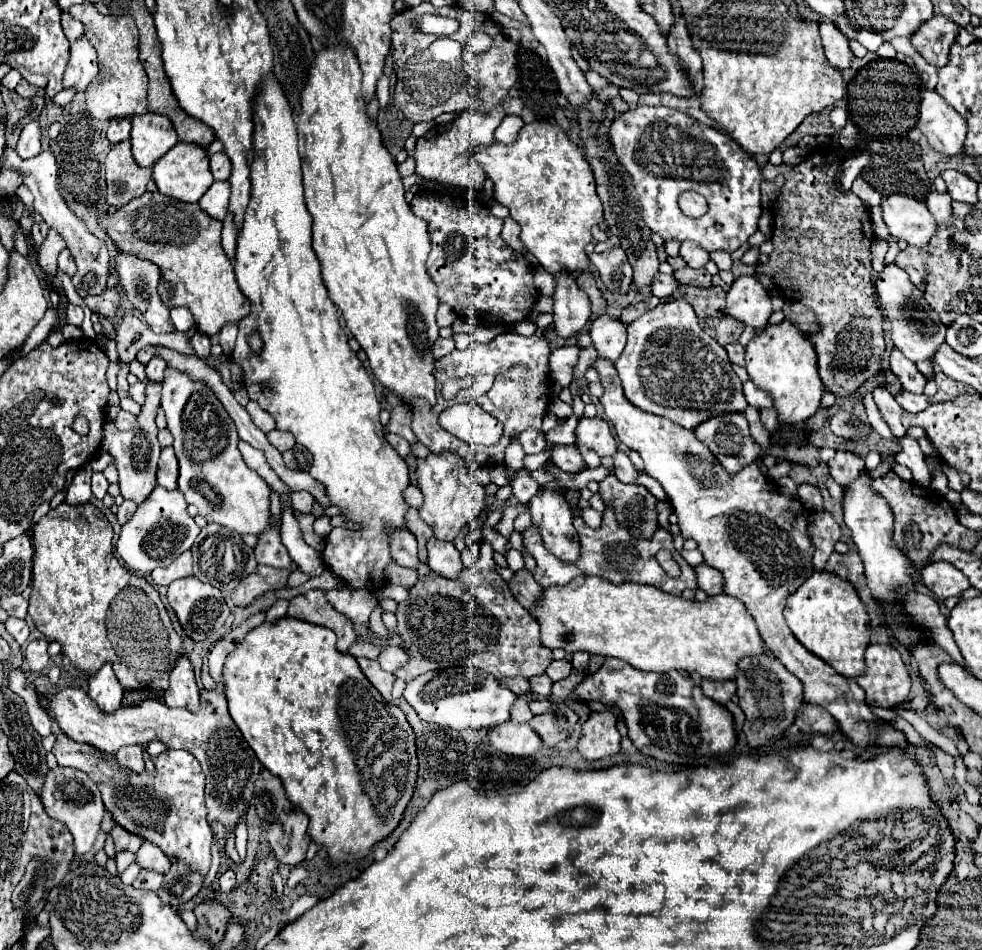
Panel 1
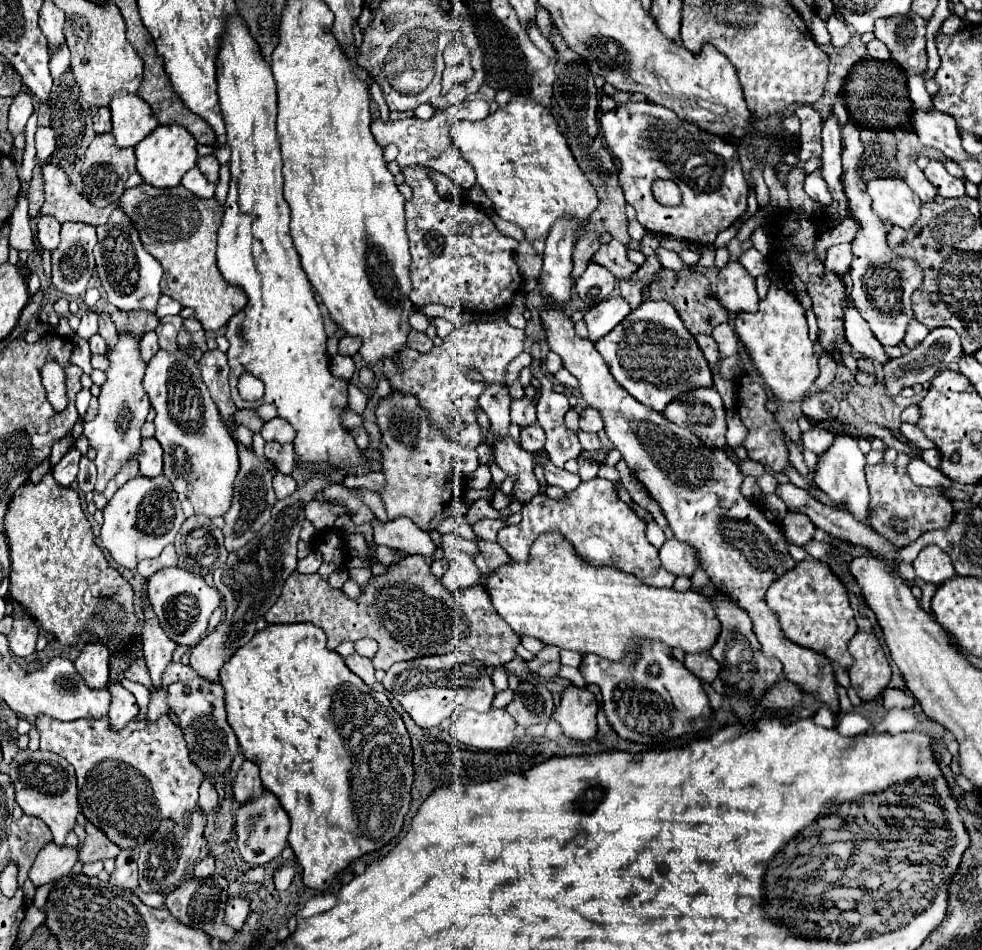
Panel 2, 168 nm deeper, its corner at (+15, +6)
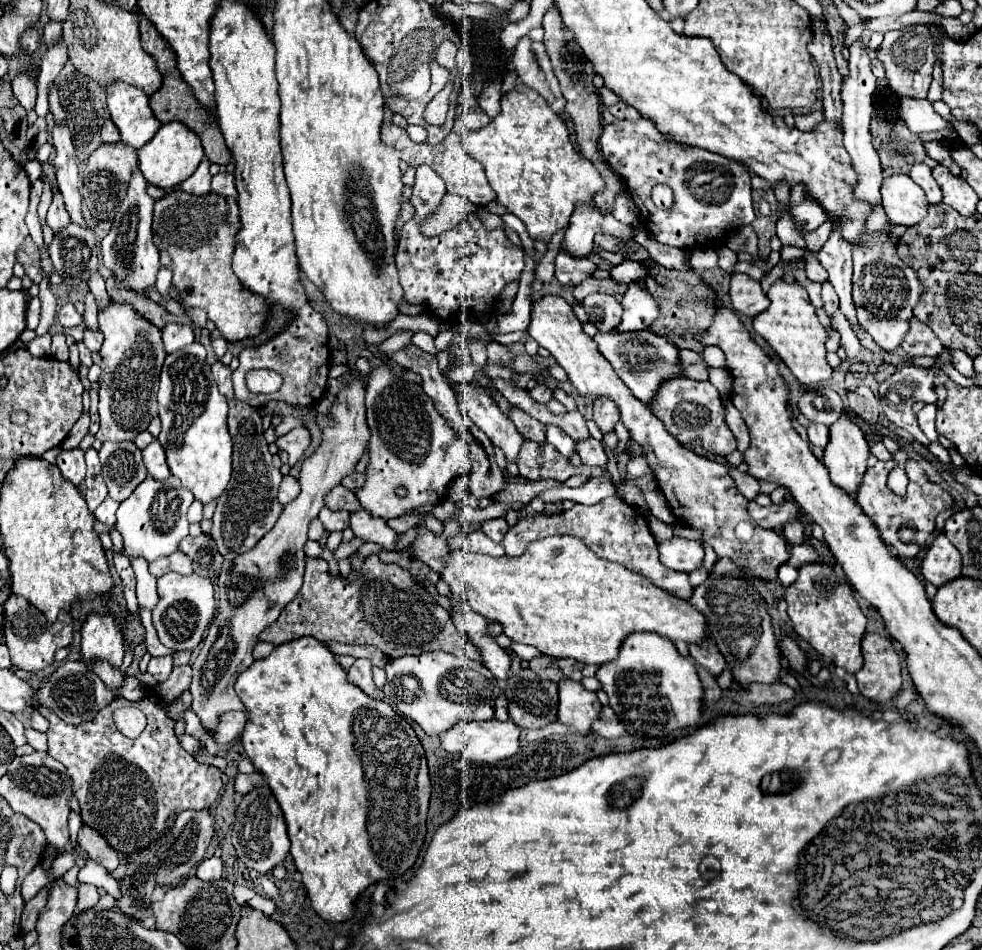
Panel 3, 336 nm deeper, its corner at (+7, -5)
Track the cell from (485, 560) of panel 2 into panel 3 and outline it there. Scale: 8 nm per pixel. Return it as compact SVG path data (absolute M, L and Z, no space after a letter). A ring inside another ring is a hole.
M463 531L459 537L455 537L451 541L451 549L459 549L459 547L467 547L473 553L481 553L481 555L489 555L489 557L503 557L505 551L499 543L493 543L489 537L485 537L483 531Z

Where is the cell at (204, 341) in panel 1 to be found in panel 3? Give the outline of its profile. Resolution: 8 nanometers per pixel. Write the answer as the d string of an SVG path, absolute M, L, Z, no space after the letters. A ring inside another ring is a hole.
M213 331L211 333L211 345L213 345L213 351L215 351L215 357L221 359L223 353L227 351L227 341L219 335L219 331Z

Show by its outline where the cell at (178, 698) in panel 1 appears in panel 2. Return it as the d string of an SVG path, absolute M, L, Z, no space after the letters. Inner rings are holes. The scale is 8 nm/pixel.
M143 586L143 602L141 608L145 612L145 624L143 624L143 632L141 632L141 640L143 640L143 658L147 662L151 680L155 686L161 684L161 674L165 670L165 666L171 662L171 654L175 650L175 642L169 640L165 636L165 632L161 630L157 616L149 604L147 598L147 588Z

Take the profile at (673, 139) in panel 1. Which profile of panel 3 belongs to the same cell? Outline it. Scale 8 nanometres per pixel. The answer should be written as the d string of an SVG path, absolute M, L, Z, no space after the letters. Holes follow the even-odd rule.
M637 119L637 121L615 121L611 125L603 127L603 133L599 137L601 153L605 161L609 161L611 169L619 173L639 209L639 219L641 225L659 241L671 247L679 249L697 249L697 247L709 247L709 249L719 249L731 233L735 233L739 227L749 225L755 219L755 209L751 201L751 179L749 171L743 163L737 163L733 159L727 159L723 155L711 153L707 149L683 145L683 143L673 143L665 139L665 135L653 125L651 119ZM657 185L669 185L675 193L675 207L673 209L657 209L651 201L651 189Z

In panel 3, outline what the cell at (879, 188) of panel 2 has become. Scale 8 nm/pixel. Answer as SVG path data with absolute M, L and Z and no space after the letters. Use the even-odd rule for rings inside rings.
M893 175L881 185L883 209L893 225L917 225L927 215L927 199L909 175Z

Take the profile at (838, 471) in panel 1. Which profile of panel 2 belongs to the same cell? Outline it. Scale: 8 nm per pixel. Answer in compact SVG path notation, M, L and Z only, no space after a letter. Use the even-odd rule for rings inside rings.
M813 426L803 432L803 444L815 454L823 454L829 448L829 444L833 444L833 434L829 430Z

